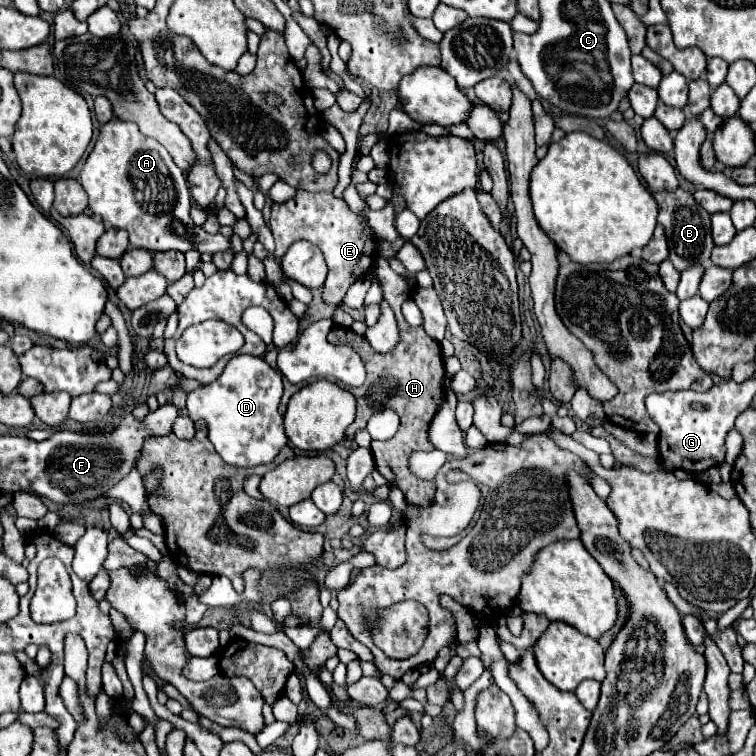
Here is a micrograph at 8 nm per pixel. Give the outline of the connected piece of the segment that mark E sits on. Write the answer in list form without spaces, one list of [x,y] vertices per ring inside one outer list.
[[[298,189],[296,197],[282,203],[282,205],[272,205],[272,213],[270,213],[270,221],[268,221],[272,235],[274,235],[274,243],[276,243],[276,259],[280,259],[288,247],[298,241],[298,239],[306,239],[314,245],[320,247],[320,251],[324,253],[324,259],[328,263],[328,277],[326,283],[322,285],[322,299],[324,303],[336,307],[334,311],[334,323],[342,325],[342,327],[350,327],[354,323],[354,319],[340,309],[342,299],[346,295],[346,291],[350,289],[352,283],[356,283],[366,271],[372,269],[374,263],[374,255],[376,255],[376,237],[374,235],[366,235],[366,221],[352,213],[346,205],[344,199],[336,199],[330,191],[326,193],[308,193],[304,189]]]

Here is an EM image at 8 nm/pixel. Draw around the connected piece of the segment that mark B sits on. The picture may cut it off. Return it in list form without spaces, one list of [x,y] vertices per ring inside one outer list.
[[[676,187],[676,191],[662,191],[654,193],[658,205],[660,205],[660,215],[658,223],[664,225],[664,233],[668,239],[668,249],[670,249],[670,261],[678,271],[684,271],[696,263],[706,265],[710,261],[710,253],[714,249],[712,233],[710,233],[710,215],[708,211],[702,209],[702,205],[692,197],[690,191]]]

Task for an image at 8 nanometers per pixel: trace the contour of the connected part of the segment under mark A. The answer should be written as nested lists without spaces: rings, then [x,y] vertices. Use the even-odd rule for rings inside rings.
[[[112,119],[112,121],[108,121],[108,125],[102,125],[100,127],[100,135],[98,135],[98,139],[96,139],[96,145],[94,145],[94,149],[92,149],[92,153],[90,153],[90,157],[86,159],[86,163],[84,163],[84,167],[82,167],[82,173],[80,173],[80,183],[82,183],[82,187],[84,187],[84,191],[88,193],[88,199],[90,199],[90,203],[88,203],[88,207],[92,209],[92,213],[94,215],[100,215],[104,221],[108,221],[112,227],[118,227],[118,229],[126,229],[128,233],[130,233],[130,245],[132,247],[142,247],[142,249],[148,249],[148,251],[168,251],[168,249],[176,249],[176,251],[182,251],[182,253],[186,253],[188,249],[206,249],[206,247],[202,247],[202,245],[206,245],[206,243],[200,243],[200,229],[196,229],[196,225],[192,223],[192,219],[190,219],[190,207],[192,207],[192,201],[190,201],[190,189],[188,189],[188,183],[186,183],[186,175],[184,175],[184,171],[172,161],[172,157],[170,157],[170,153],[156,141],[156,139],[150,139],[150,137],[144,137],[142,133],[140,133],[140,129],[132,123],[132,121],[120,121],[120,119]],[[172,221],[180,221],[184,227],[186,227],[186,237],[184,235],[176,235],[174,233],[174,229],[172,229]]]

